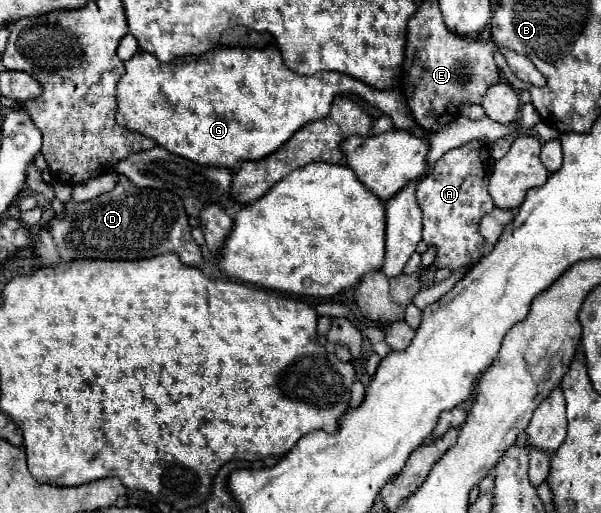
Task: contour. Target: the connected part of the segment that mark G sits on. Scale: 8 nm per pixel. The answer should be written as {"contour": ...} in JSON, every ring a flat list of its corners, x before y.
{"contour":[[218,45,208,53,174,59,170,63,160,63,152,53,138,51,124,65,126,73,120,77,116,87,116,123,130,131,148,135,170,153,196,161,198,165,236,169,240,161,256,161,260,157,266,157,268,153,276,151,284,141,288,141,288,137,292,137,292,133,300,125,326,117,332,99,342,93,356,93,364,97,370,105,390,115,398,129,416,127,416,121,412,119,410,107,400,89,376,91,362,81,340,73,318,73,314,77,300,75,284,65,280,51,272,45,246,49]]}

